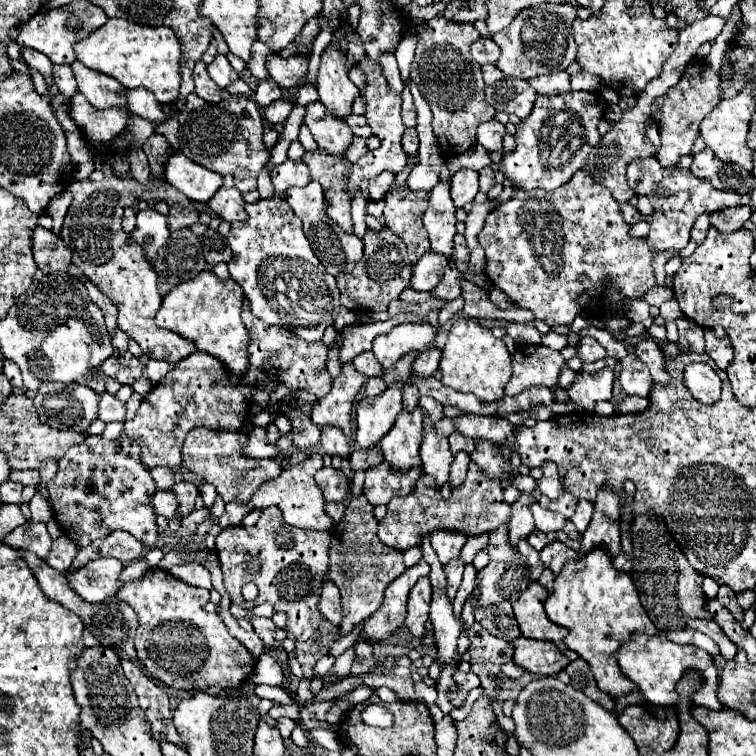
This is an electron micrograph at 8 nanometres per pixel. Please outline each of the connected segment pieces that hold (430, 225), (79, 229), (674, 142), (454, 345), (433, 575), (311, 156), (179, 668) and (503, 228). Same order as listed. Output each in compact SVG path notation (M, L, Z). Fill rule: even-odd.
M438 182L430 190L428 210L424 212L424 228L430 238L430 252L446 256L450 262L454 252L454 234L456 234L456 206L450 198L450 182Z
M106 160L96 162L96 170L88 180L74 180L70 184L70 192L74 194L74 200L64 218L60 236L66 248L72 252L72 264L76 264L118 306L118 328L124 330L130 338L134 338L140 344L144 356L148 358L180 362L182 358L190 356L194 352L194 344L190 340L182 340L182 336L156 326L154 316L162 304L162 296L158 294L156 272L152 264L144 260L142 248L136 242L132 242L132 238L126 232L122 232L120 222L124 208L136 204L138 198L142 198L150 205L160 200L168 202L170 206L174 202L180 202L184 206L196 208L198 212L206 210L210 212L212 218L218 216L212 214L212 210L206 208L206 204L196 204L184 198L176 188L172 188L166 182L162 188L154 188L152 180L146 184L138 184L130 174L118 178L106 164Z
M692 60L680 84L670 88L668 94L664 96L662 122L660 122L662 146L658 148L656 154L662 166L672 166L678 162L680 156L690 154L690 148L698 138L700 120L704 120L704 116L708 116L708 112L712 112L712 108L716 108L718 104L720 104L720 76L704 60Z
M460 318L452 324L448 332L446 346L442 350L440 366L438 370L442 372L442 384L456 390L456 392L472 392L482 400L494 402L500 396L504 396L504 386L508 384L512 376L510 368L510 352L506 350L506 344L498 338L492 336L488 328L482 328L474 320Z
M424 536L422 540L422 552L424 560L430 564L430 582L434 588L432 602L430 602L430 620L434 624L434 636L438 646L438 662L448 664L456 654L456 640L462 632L460 622L456 620L452 612L452 604L446 596L446 580L440 560L436 560L436 552L430 546L430 536Z
M324 150L306 152L302 162L310 168L310 178L322 184L328 216L346 232L352 234L352 216L350 216L350 196L348 196L348 172L352 172L352 162L348 158L336 160Z
M150 568L142 578L134 582L126 582L120 592L116 594L118 600L132 606L132 610L138 616L138 630L136 630L136 652L138 660L146 668L150 676L160 680L166 686L172 686L176 690L190 690L194 686L226 686L226 688L238 688L254 670L254 656L226 630L224 622L216 614L208 614L204 606L208 604L208 590L190 586L166 570Z
M580 170L580 172L576 172L576 176L574 176L570 182L566 182L566 200L564 200L564 202L558 202L556 198L544 198L544 200L540 200L540 198L526 198L526 200L512 198L512 200L508 200L508 202L498 204L498 206L488 214L486 224L484 224L484 228L482 228L482 232L480 232L480 236L478 236L480 246L482 246L484 252L486 252L486 268L484 268L484 272L486 272L486 276L492 280L492 284L494 284L496 288L500 288L516 306L530 310L538 320L546 322L548 326L572 324L572 320L574 320L578 314L588 314L588 316L592 316L592 318L598 318L598 314L604 312L604 304L606 304L606 302L622 304L624 300L630 300L630 298L642 298L642 296L654 286L654 272L652 272L652 264L650 264L654 252L648 248L646 238L630 238L630 236L628 236L628 228L630 228L630 226L624 222L624 218L622 218L622 214L620 214L620 204L612 198L612 194L608 192L608 188L596 184L586 172ZM582 294L592 296L596 304L590 304L588 308L580 306L580 304L578 304L578 298L580 298Z

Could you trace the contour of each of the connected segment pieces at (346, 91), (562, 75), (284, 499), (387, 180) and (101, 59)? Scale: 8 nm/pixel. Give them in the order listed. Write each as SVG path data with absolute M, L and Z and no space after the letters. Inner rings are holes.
M328 44L324 48L316 88L320 94L320 102L328 112L346 118L352 112L352 102L360 92L348 78L346 66L346 50L342 44Z
M558 72L552 76L538 76L536 80L528 80L536 94L540 96L554 96L554 94L564 94L570 92L570 74L568 72Z
M310 452L308 458L302 462L302 464L296 464L296 466L290 466L290 468L284 468L280 472L280 476L264 482L258 490L256 490L256 496L252 496L252 500L248 504L226 504L226 514L218 520L220 528L230 528L230 526L238 526L242 522L242 518L246 514L250 514L252 510L262 510L262 508L268 508L268 506L278 506L284 514L284 520L286 524L292 524L296 528L304 528L304 530L332 530L334 522L332 518L326 516L324 512L324 496L320 492L320 488L316 486L314 482L314 474L316 470L322 468L322 454L320 452Z
M382 172L374 180L370 180L368 182L368 200L372 200L372 202L382 200L384 192L390 188L392 182L394 182L394 174L392 172Z
M122 18L108 22L92 32L92 36L76 42L76 58L88 68L116 78L124 88L146 88L160 104L172 102L180 88L180 42L166 26L140 26Z

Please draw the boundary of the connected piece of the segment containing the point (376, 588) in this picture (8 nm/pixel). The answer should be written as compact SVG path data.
M364 494L350 496L342 520L332 530L334 540L330 544L328 574L342 594L342 622L338 626L338 636L350 634L356 624L368 620L380 608L386 586L406 570L402 552L396 548L388 548L378 540L378 520L374 518L372 510L374 506L368 504Z

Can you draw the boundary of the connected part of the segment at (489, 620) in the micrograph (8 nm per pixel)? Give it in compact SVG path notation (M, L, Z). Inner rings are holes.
M506 600L490 608L476 608L474 616L476 622L480 622L492 636L504 638L506 642L514 642L520 636L520 628L516 624L512 604Z

